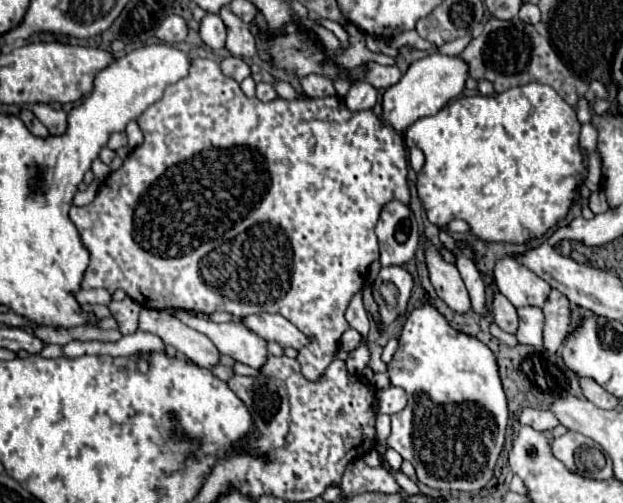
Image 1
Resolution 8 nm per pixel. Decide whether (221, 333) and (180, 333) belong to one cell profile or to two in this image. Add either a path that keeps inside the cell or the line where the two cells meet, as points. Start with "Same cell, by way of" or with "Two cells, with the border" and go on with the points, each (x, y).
Two cells, with the border (170, 311), (175, 318), (179, 318), (187, 326), (194, 328), (197, 332), (201, 332), (201, 334), (205, 334), (222, 355)

